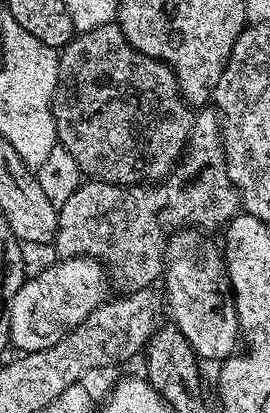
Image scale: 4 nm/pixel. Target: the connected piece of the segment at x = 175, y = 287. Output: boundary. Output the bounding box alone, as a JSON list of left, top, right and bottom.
[165,228,241,360]

